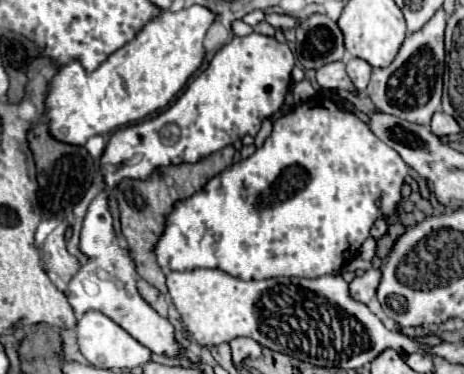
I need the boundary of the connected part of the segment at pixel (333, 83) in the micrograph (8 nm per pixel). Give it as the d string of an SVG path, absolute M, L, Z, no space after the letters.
M327 63L327 67L319 67L317 71L317 83L321 85L321 89L347 89L353 91L355 87L351 85L347 73L345 73L345 63Z

